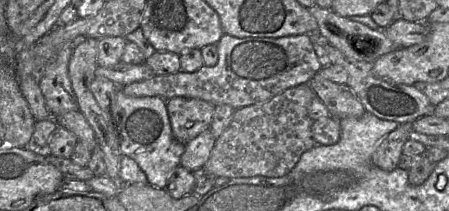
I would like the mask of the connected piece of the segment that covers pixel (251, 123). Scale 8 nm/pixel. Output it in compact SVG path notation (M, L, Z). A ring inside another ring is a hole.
M301 84L276 95L266 102L236 109L228 128L215 140L204 168L215 177L228 179L263 176L283 177L301 155L317 145L311 127L308 107L316 97L308 84Z

